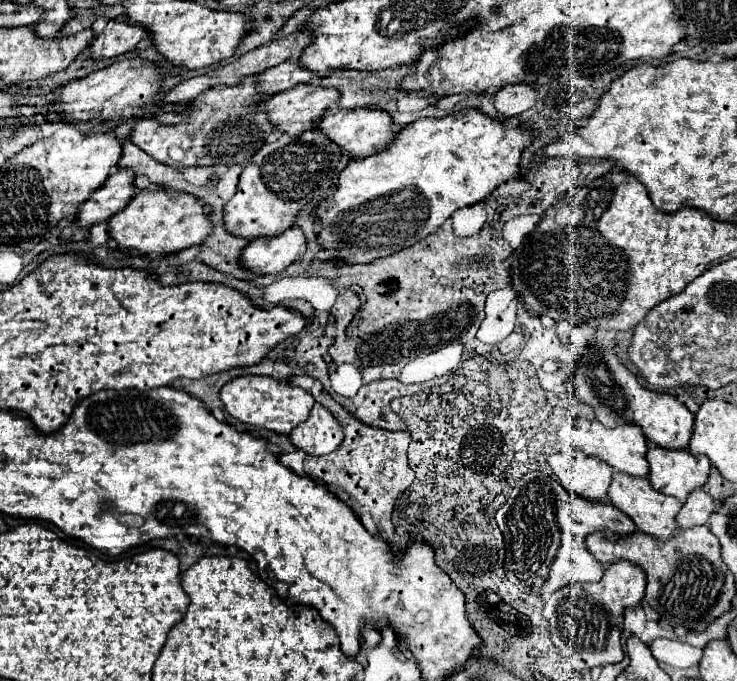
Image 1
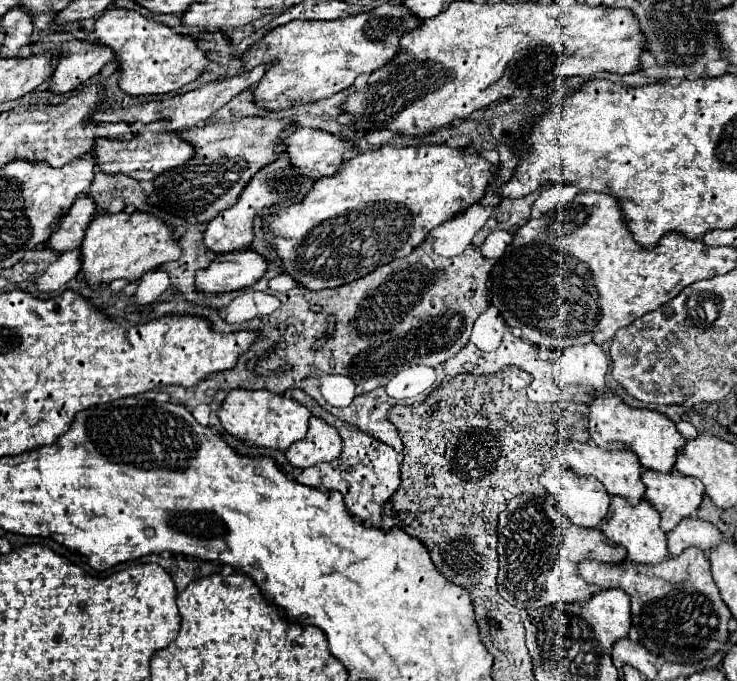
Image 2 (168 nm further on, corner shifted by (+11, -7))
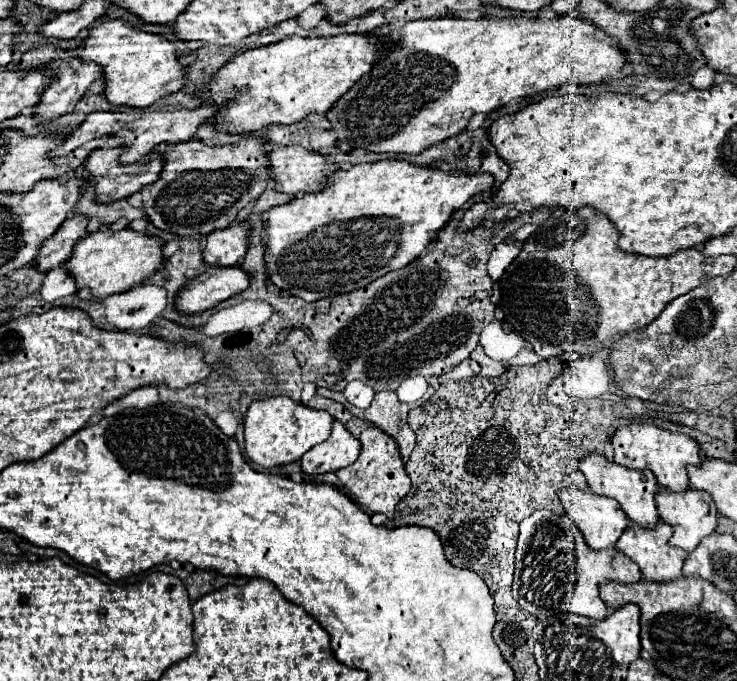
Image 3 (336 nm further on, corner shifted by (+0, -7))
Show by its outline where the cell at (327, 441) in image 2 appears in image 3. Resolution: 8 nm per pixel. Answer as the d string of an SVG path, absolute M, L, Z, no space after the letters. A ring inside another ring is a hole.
M334 422L330 438L302 456L302 470L306 474L326 474L342 470L358 460L360 450L360 440L356 440L340 422Z

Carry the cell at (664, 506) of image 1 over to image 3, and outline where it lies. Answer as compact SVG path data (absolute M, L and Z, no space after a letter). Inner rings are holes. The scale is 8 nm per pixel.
M658 522L654 530L646 530L646 528L640 528L638 524L632 524L630 530L626 530L618 542L616 542L616 548L626 554L632 562L636 562L640 566L640 572L646 580L652 580L652 582L668 582L668 580L676 580L682 576L682 566L684 566L684 560L688 558L688 554L682 550L682 548L676 548L676 546L670 546L670 538L672 538L672 528L664 522Z

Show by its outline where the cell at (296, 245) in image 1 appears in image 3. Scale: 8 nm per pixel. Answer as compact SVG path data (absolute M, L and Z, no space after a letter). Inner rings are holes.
M210 266L196 280L188 280L184 292L176 296L176 308L188 314L200 314L214 308L216 304L228 300L230 296L248 288L248 274L240 266L214 268Z

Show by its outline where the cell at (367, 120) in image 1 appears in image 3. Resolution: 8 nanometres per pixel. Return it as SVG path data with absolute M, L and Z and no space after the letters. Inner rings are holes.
M282 146L282 148L274 148L268 154L270 160L270 168L274 174L274 190L282 192L282 194L290 194L292 198L298 196L298 192L302 194L310 194L310 192L320 192L320 188L324 188L326 178L336 172L336 164L332 162L332 156L328 160L328 156L322 156L318 152L308 152L302 146Z

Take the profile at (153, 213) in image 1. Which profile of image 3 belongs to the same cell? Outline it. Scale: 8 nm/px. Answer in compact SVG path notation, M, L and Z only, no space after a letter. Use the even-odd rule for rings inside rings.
M100 228L82 238L80 244L74 246L72 256L64 264L64 268L76 280L78 292L88 288L96 300L104 300L110 294L120 294L142 284L144 278L154 274L162 264L164 264L162 242L158 238L134 232L130 228L118 232L112 232L110 228Z

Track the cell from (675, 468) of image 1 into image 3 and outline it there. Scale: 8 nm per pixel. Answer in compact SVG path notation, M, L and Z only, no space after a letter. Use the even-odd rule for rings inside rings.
M688 488L686 492L680 492L680 494L662 490L656 494L656 506L658 506L660 518L674 528L674 536L672 536L670 544L680 546L686 552L692 552L700 544L702 538L710 536L716 530L718 512L716 512L716 506L712 504L712 498L708 496L708 492L700 492L694 488Z

